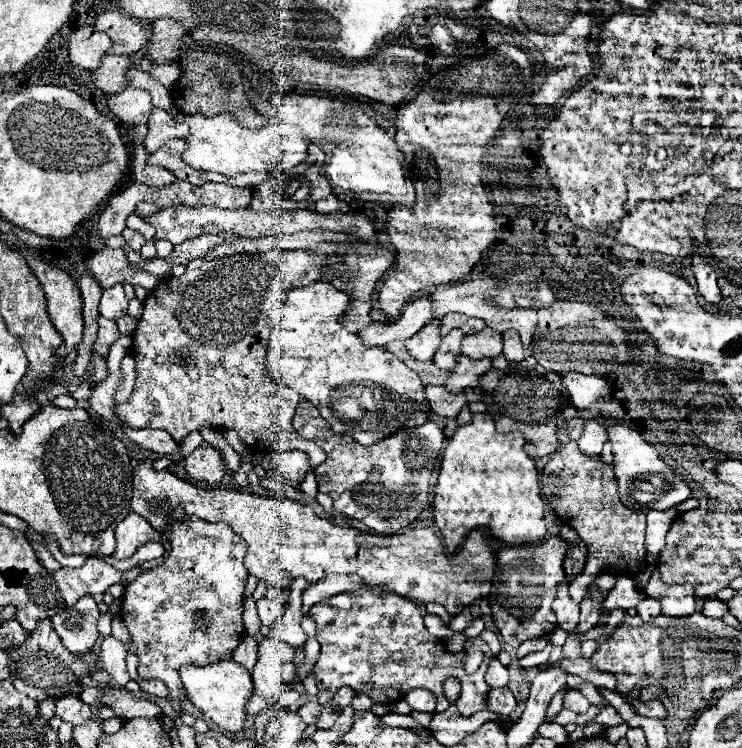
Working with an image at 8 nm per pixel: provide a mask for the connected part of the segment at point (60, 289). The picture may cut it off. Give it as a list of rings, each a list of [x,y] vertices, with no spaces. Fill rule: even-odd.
[[[27,252],[27,254],[25,254],[25,258],[27,258],[27,264],[29,264],[29,268],[31,268],[31,270],[35,272],[35,276],[39,278],[39,282],[41,282],[41,288],[45,290],[45,298],[47,298],[47,314],[49,314],[49,320],[51,320],[51,324],[57,328],[57,332],[63,336],[63,346],[57,350],[57,354],[59,354],[61,358],[67,358],[67,356],[73,352],[73,348],[79,344],[81,336],[83,336],[83,318],[81,318],[81,292],[79,292],[79,288],[77,288],[75,280],[73,280],[73,278],[71,278],[71,276],[69,276],[65,270],[51,266],[49,262],[41,260],[39,256],[35,256],[35,254],[31,254],[31,252]]]

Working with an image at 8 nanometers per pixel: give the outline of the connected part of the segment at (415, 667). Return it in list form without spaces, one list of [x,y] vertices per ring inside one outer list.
[[[365,594],[363,606],[355,610],[341,610],[327,604],[315,604],[309,610],[317,624],[317,640],[321,644],[321,656],[315,664],[315,684],[319,686],[317,700],[327,704],[341,686],[353,688],[357,694],[367,694],[373,702],[393,704],[407,696],[413,688],[427,688],[437,696],[437,710],[451,706],[443,698],[443,680],[457,676],[461,694],[455,702],[461,716],[473,716],[485,708],[485,700],[491,688],[485,682],[485,672],[493,658],[488,645],[477,636],[469,638],[467,644],[475,644],[484,650],[484,660],[475,674],[468,675],[463,667],[463,650],[451,654],[443,640],[433,638],[425,627],[421,611],[411,600],[399,596],[371,596]]]

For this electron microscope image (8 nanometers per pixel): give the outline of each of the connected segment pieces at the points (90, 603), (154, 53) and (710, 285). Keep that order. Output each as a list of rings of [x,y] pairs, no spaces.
[[[83,596],[73,608],[53,616],[51,622],[67,650],[73,654],[83,654],[89,652],[99,638],[97,618],[97,602],[91,596]]]
[[[161,18],[153,20],[149,46],[147,46],[148,51],[145,56],[154,61],[155,64],[177,62],[179,52],[185,50],[183,38],[185,38],[185,30],[174,19]]]
[[[693,256],[691,260],[691,270],[695,274],[695,282],[697,282],[697,292],[705,298],[705,302],[709,306],[715,306],[723,296],[719,292],[717,286],[717,276],[715,270],[701,258],[701,256]]]

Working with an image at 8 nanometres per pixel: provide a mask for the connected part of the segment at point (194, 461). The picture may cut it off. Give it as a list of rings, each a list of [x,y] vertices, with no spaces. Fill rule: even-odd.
[[[199,446],[185,458],[185,470],[191,478],[213,486],[225,476],[225,462],[213,446]]]

